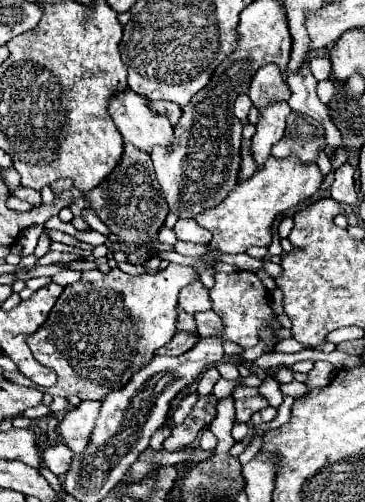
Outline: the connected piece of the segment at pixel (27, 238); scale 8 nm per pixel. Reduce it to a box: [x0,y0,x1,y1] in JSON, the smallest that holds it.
[18,227,44,257]

